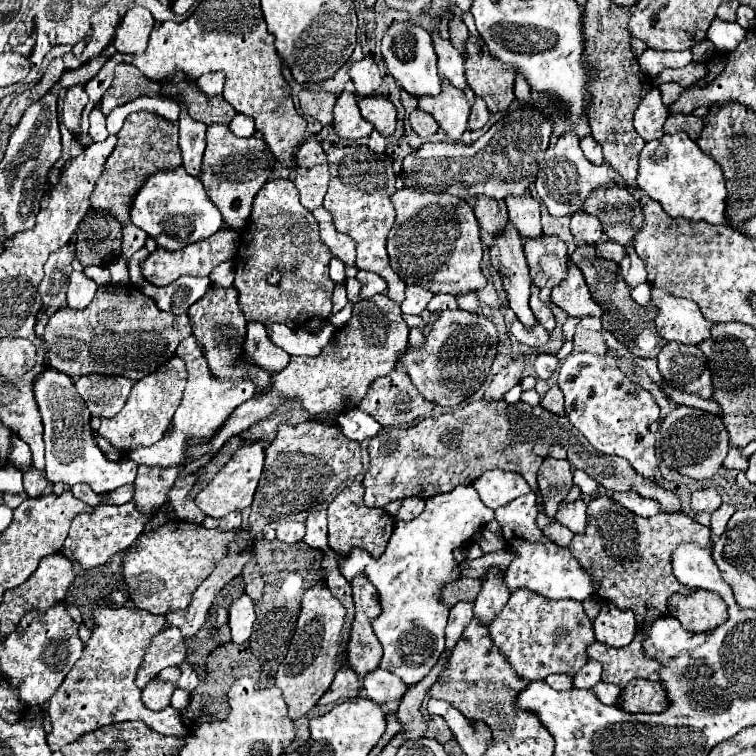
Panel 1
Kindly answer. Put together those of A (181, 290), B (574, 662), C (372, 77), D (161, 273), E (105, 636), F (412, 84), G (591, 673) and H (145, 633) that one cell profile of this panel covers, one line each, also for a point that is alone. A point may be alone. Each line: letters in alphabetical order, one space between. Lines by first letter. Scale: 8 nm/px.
A
B
C
D
E H
F
G

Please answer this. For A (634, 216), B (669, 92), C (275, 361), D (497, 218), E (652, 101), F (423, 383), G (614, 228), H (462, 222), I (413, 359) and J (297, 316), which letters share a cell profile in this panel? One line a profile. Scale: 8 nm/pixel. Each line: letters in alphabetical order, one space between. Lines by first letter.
A G
B
C
D
E
F I
H
J

